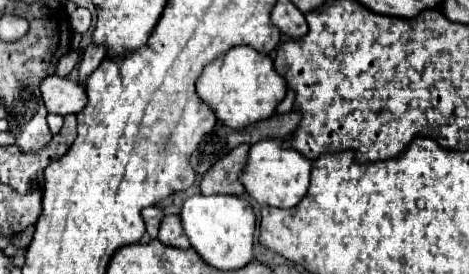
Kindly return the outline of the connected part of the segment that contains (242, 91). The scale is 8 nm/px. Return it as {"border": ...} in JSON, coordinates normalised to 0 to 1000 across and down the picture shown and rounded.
{"border":[[[497,172],[480,208],[441,237],[420,296],[420,339],[441,376],[458,427],[488,471],[522,471],[539,449],[574,434],[612,332],[608,288],[582,252],[582,223],[569,201],[539,186],[535,172]]]}

